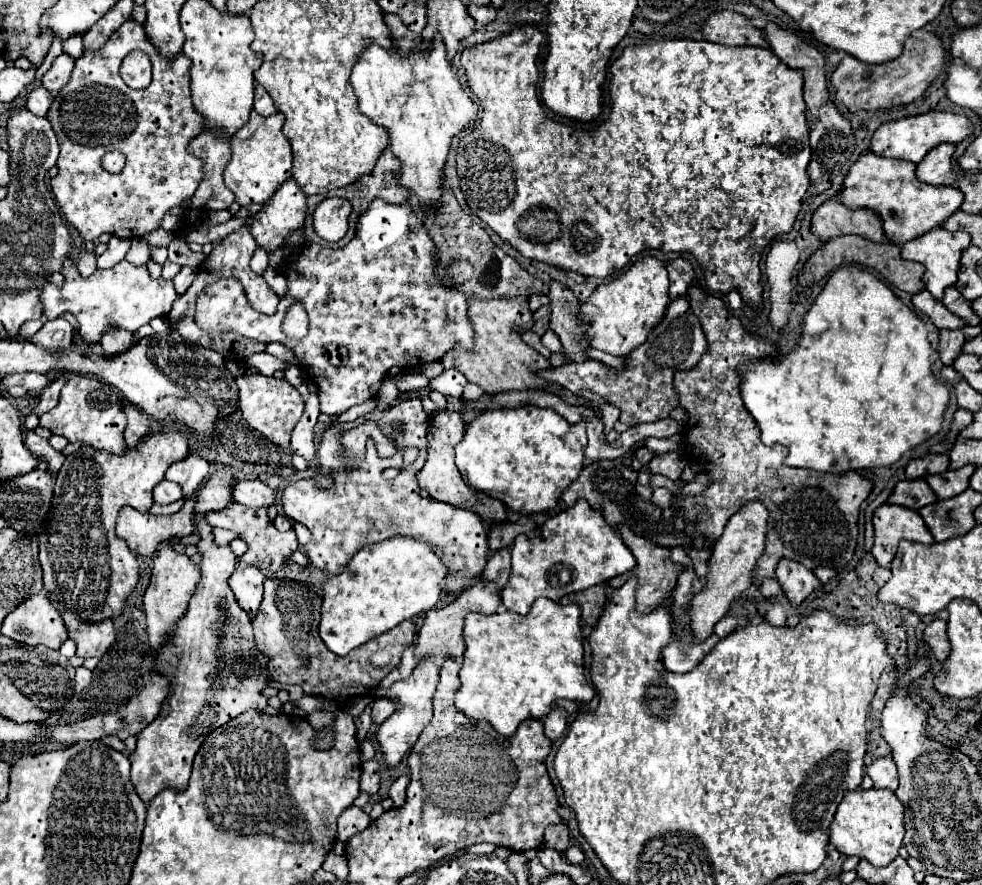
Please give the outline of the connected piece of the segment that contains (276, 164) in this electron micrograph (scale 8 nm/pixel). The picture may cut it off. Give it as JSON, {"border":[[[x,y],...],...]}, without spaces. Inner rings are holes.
{"border":[[[255,110],[251,112],[249,122],[239,128],[231,138],[231,162],[225,168],[225,186],[235,194],[235,202],[239,206],[249,204],[265,204],[275,190],[291,176],[293,154],[291,144],[281,132],[283,114],[277,112],[273,116],[259,116]]]}

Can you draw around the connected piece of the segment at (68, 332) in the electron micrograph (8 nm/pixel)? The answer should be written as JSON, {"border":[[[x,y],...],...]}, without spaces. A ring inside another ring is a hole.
{"border":[[[65,318],[49,320],[43,324],[43,328],[31,338],[31,342],[41,344],[47,350],[57,350],[57,348],[69,348],[73,344],[73,326]]]}

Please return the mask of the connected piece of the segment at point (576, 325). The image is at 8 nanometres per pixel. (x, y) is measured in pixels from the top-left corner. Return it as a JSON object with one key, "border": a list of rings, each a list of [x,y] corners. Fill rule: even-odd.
{"border":[[[549,282],[547,296],[551,308],[549,328],[561,338],[561,344],[573,362],[587,360],[583,352],[587,350],[589,344],[583,338],[585,326],[579,320],[579,300],[567,286],[557,282]]]}

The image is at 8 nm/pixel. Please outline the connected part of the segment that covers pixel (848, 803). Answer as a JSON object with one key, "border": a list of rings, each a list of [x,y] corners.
{"border":[[[851,790],[845,792],[835,818],[829,826],[829,842],[845,856],[859,856],[869,860],[873,866],[887,866],[903,842],[903,804],[891,790]]]}

